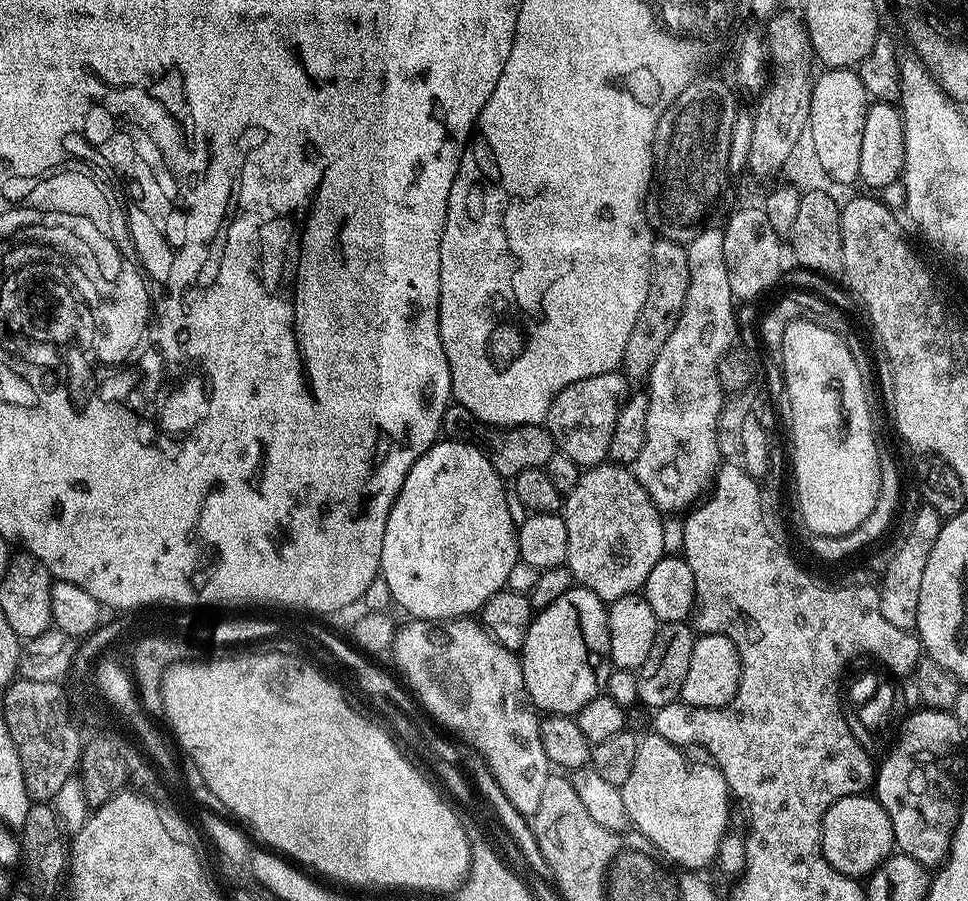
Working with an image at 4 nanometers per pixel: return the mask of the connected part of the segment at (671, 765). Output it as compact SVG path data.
M655 734L638 739L638 754L630 778L620 789L631 827L641 832L665 861L684 870L704 870L720 855L720 843L729 835L726 778L711 762L691 760L683 747Z

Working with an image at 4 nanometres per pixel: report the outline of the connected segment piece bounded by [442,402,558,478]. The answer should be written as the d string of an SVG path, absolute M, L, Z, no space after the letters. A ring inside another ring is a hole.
M455 402L448 405L442 432L447 439L463 440L484 449L501 478L514 478L522 474L522 470L547 469L550 458L558 450L550 430L544 424L519 424L513 428L498 428L495 424L482 422L474 414L470 414L466 406Z

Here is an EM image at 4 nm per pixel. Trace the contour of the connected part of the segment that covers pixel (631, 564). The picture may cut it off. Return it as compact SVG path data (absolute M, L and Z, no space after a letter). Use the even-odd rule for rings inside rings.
M605 462L581 471L580 481L574 486L574 490L564 496L562 515L566 522L568 547L566 567L572 572L572 579L579 587L589 588L602 601L611 602L639 593L646 578L650 578L650 570L654 570L656 563L666 554L662 542L662 513L631 467Z

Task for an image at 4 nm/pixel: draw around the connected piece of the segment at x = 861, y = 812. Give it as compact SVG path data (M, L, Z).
M861 794L842 798L834 802L830 810L826 810L820 827L820 845L826 862L830 862L834 870L844 876L867 878L893 855L896 839L890 826L890 818L879 800L875 795Z

